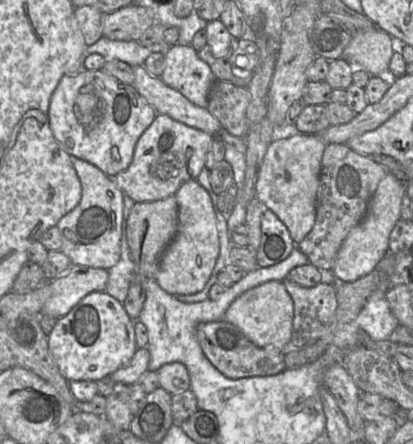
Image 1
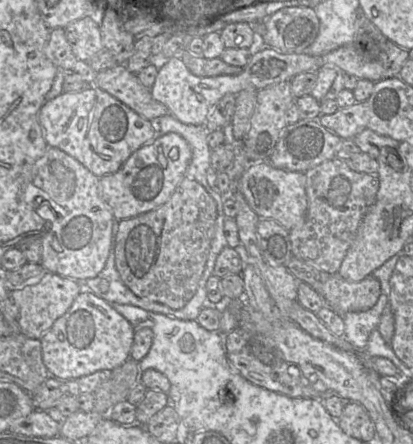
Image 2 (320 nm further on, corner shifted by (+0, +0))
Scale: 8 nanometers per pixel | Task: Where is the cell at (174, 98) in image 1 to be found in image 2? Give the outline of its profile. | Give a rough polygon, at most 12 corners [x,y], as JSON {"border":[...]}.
{"border":[[125,64],[97,72],[94,86],[146,120],[170,114]]}

